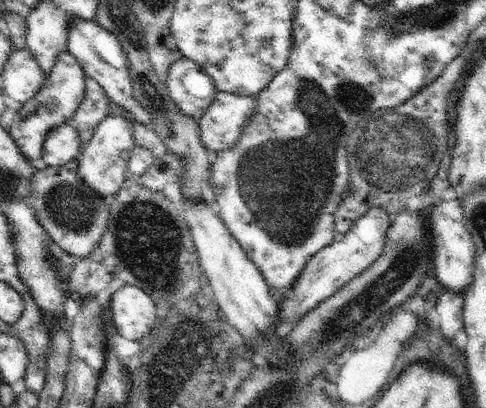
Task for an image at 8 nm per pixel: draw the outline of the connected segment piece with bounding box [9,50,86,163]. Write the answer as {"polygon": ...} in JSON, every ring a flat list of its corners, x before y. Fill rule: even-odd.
{"polygon":[[68,51,62,52,56,60,51,74,45,78,43,88,23,105,13,119,9,132,25,160,30,163,39,160,45,137,57,127,69,123,84,101,86,75,78,60]]}

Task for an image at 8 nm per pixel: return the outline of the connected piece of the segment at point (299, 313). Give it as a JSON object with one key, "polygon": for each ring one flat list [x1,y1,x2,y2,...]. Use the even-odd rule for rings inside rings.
{"polygon":[[382,206,372,208,352,224,350,230,340,242,334,242,312,256,312,259,306,264,304,271,296,280,295,286,291,289,293,292,292,299,285,298,279,304,279,324,289,320,295,320,298,324,318,304,326,301,350,280,353,280,355,276,364,272,364,269,368,268,382,254,392,218,392,215,388,216,386,208,382,208]]}

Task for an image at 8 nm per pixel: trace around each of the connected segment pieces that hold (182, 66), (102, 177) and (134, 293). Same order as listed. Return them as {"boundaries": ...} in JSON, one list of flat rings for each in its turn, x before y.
{"boundaries":[[[180,58,169,69,165,81,168,97,185,116,200,120,216,99,213,81,188,58]],[[109,114,96,126,92,139,79,156,78,177,108,203,120,191,126,180,124,172,127,171,132,150,136,146,134,130,133,122,126,116]],[[124,283,112,294,109,324,123,338,140,342,155,323,156,306,146,292]]]}

